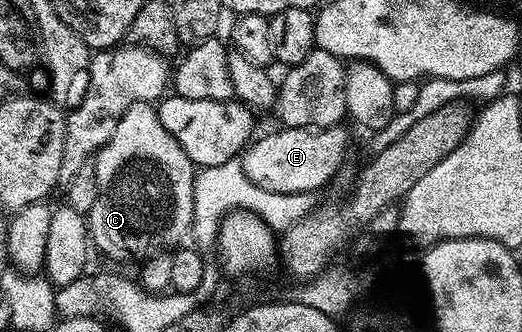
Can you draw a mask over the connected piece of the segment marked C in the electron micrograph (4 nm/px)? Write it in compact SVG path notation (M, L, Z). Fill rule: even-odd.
M134 104L129 106L129 110L125 110L125 114L117 122L117 130L113 130L109 142L105 142L105 146L95 153L93 163L97 178L97 198L93 198L93 210L85 213L85 219L87 221L87 234L94 251L96 248L101 255L108 256L111 260L146 262L184 243L183 235L185 238L190 233L191 224L194 222L194 184L197 168L191 163L189 154L185 154L185 150L181 150L177 138L173 138L173 134L169 134L169 130L165 130L165 126L161 126L159 113L151 104Z

